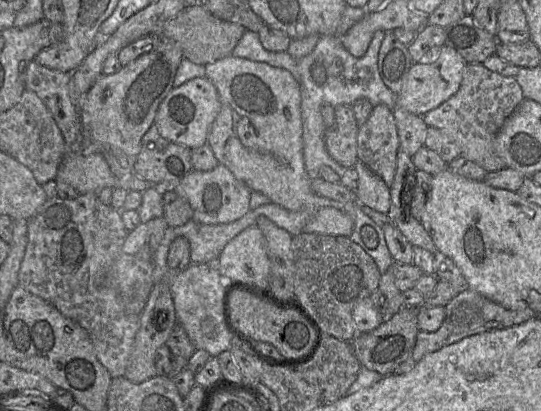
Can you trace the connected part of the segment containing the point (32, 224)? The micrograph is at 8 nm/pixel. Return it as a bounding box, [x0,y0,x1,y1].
[18,193,140,378]

